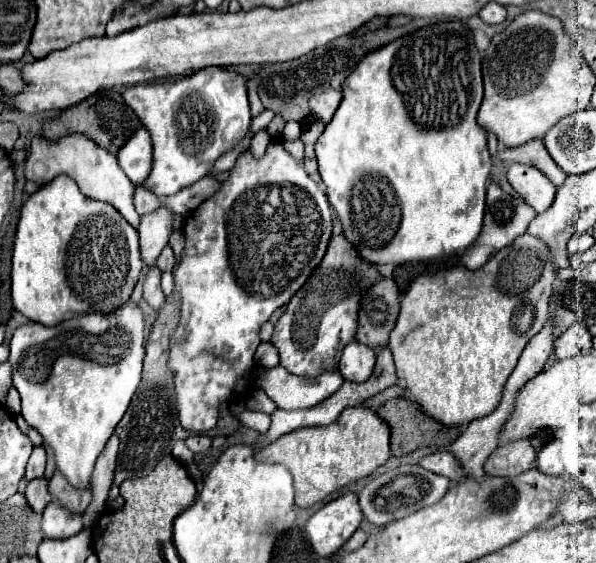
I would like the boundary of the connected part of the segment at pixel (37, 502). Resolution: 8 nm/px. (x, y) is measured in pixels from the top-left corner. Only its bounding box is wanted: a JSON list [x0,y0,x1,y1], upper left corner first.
[25,478,51,512]

